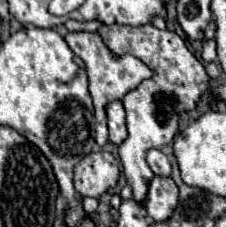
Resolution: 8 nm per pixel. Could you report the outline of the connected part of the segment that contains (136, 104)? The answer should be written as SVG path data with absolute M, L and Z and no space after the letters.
M102 24L96 30L96 34L104 40L104 44L110 48L114 56L132 54L154 72L152 78L140 82L140 86L136 86L136 90L130 90L122 100L126 108L128 136L118 146L118 156L124 168L124 176L132 186L134 200L142 204L148 192L148 182L154 176L146 162L146 152L150 148L162 148L174 140L178 132L180 110L194 110L198 106L202 94L210 88L210 76L206 74L202 62L186 48L184 40L176 32L158 30L152 24L136 28L122 24Z

